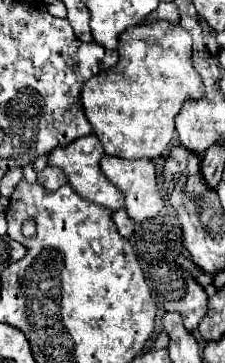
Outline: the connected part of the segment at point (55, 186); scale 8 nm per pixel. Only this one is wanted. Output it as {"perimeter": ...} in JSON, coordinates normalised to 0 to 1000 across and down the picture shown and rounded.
{"perimeter":[[[204,460],[196,471],[169,477],[169,504],[196,510],[213,526],[258,526],[276,510],[293,510],[293,488],[276,471],[240,471],[240,460]]]}

